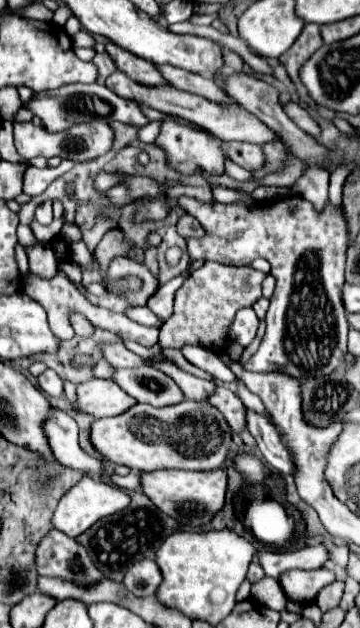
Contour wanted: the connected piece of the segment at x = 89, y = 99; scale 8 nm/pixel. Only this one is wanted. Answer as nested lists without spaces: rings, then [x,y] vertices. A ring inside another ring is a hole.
[[[71,83],[71,85],[57,87],[57,89],[39,91],[23,107],[29,109],[35,117],[39,117],[43,121],[43,127],[49,133],[59,133],[59,131],[69,129],[71,125],[89,123],[89,121],[109,121],[109,123],[123,121],[123,123],[135,123],[139,127],[149,123],[149,119],[143,117],[143,113],[139,111],[139,107],[133,101],[115,95],[111,89],[107,89],[105,85],[99,85],[99,83],[91,83],[91,85]]]

